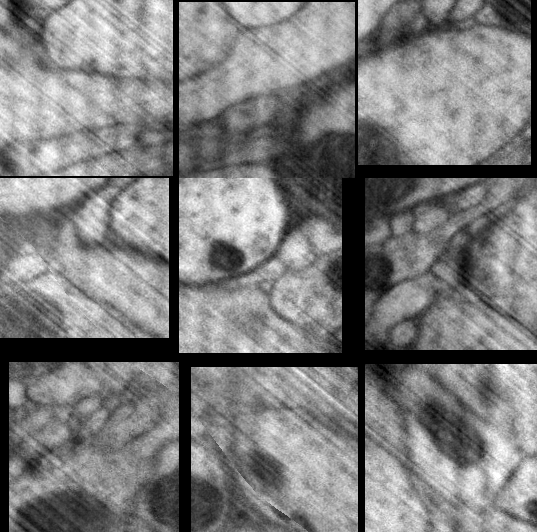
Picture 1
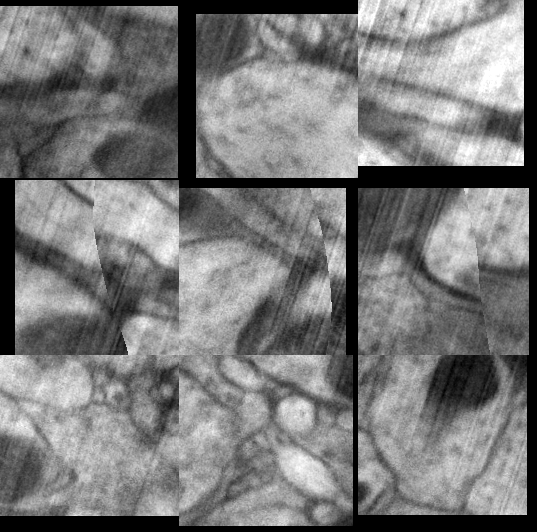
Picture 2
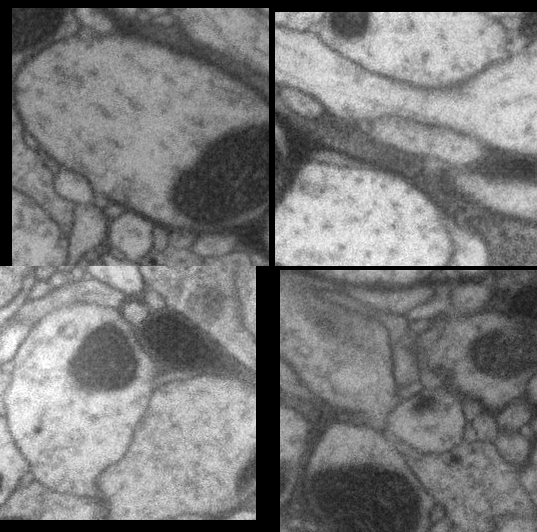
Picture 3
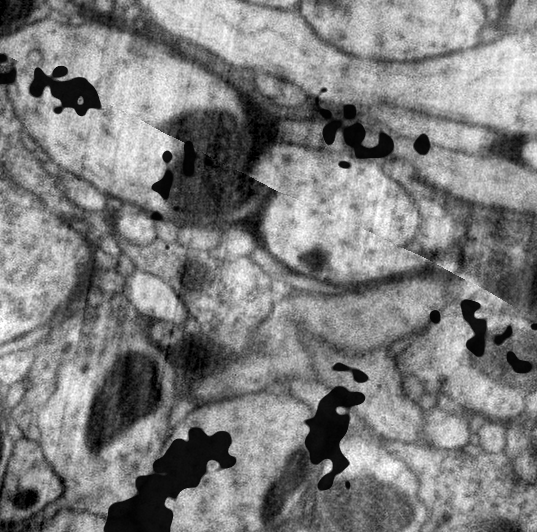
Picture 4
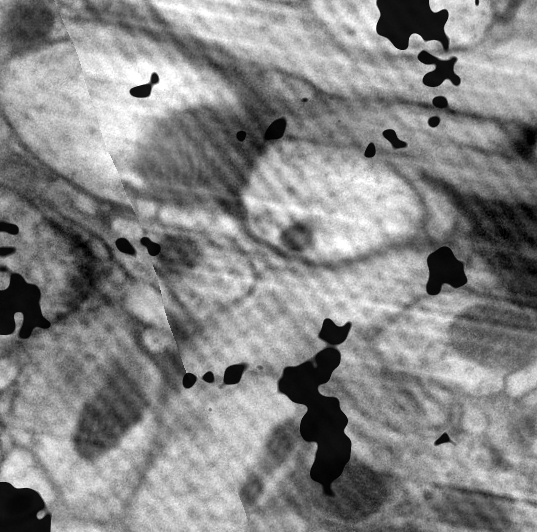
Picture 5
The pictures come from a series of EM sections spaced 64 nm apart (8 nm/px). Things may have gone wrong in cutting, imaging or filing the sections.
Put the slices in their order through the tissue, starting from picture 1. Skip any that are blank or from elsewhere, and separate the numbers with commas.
1, 5, 4, 2, 3

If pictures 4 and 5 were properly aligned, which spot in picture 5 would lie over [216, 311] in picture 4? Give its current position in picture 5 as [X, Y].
[197, 290]

